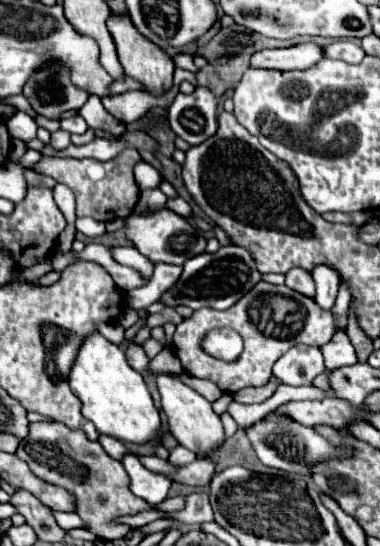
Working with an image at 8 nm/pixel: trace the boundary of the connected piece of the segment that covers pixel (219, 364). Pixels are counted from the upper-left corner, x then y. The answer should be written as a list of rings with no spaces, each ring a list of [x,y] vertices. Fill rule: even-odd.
[[[256,283],[254,289],[240,299],[240,303],[232,305],[228,311],[218,309],[200,309],[194,311],[190,319],[184,319],[174,333],[174,351],[182,361],[186,373],[198,379],[210,379],[218,383],[218,387],[226,393],[236,393],[244,387],[260,387],[266,385],[272,377],[272,365],[288,351],[288,347],[304,343],[304,345],[326,345],[332,335],[332,311],[324,311],[316,305],[314,299],[308,299],[286,285],[270,285]],[[216,327],[232,327],[244,339],[244,351],[236,363],[224,363],[220,359],[212,359],[200,347],[200,339]]]

